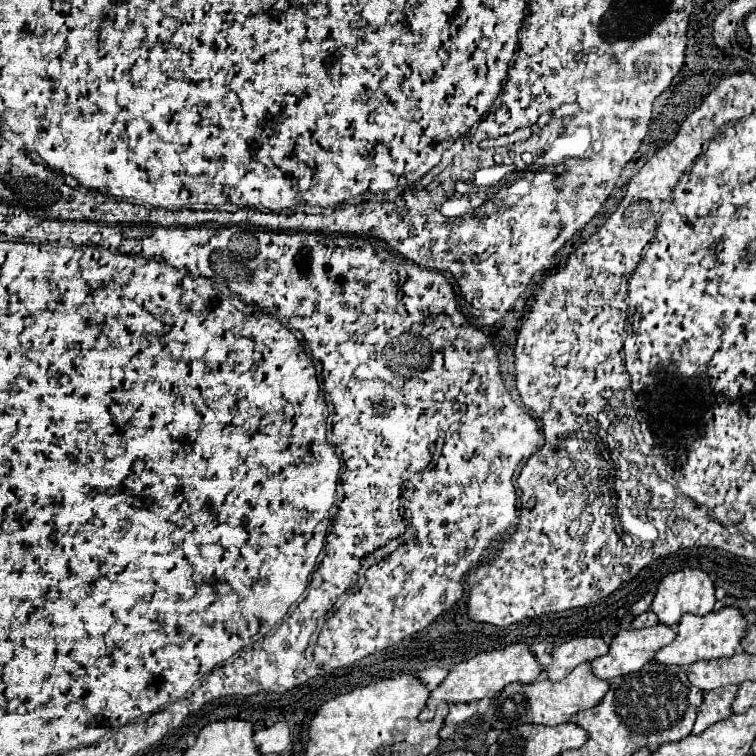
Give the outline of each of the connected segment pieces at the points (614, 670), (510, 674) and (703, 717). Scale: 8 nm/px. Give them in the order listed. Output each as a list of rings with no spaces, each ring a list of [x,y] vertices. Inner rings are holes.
[[[654,625],[646,629],[626,629],[616,633],[606,655],[596,657],[590,667],[600,679],[612,679],[642,669],[654,659],[654,653],[674,641],[676,629],[668,625]]]
[[[516,643],[516,645],[510,645],[506,649],[496,649],[490,653],[476,655],[468,661],[458,663],[456,667],[452,667],[448,671],[446,679],[430,693],[430,701],[434,701],[434,703],[440,703],[440,701],[444,701],[444,703],[468,703],[468,701],[478,701],[484,697],[494,697],[508,683],[514,683],[514,681],[532,683],[534,679],[538,679],[540,673],[542,673],[542,667],[538,665],[534,655],[530,653],[528,645]]]
[[[726,685],[714,691],[704,693],[704,703],[698,709],[698,719],[694,723],[692,733],[698,735],[704,729],[708,729],[710,725],[714,725],[716,721],[722,721],[726,717],[732,715],[732,701],[736,697],[738,687],[736,685]]]

